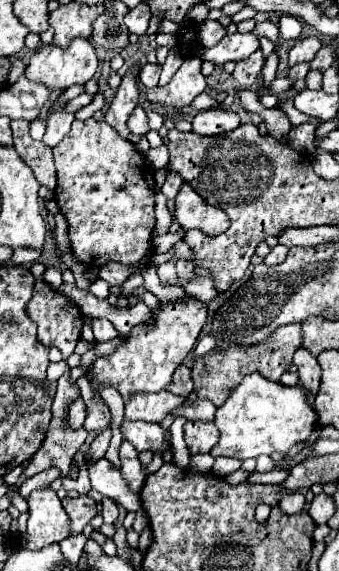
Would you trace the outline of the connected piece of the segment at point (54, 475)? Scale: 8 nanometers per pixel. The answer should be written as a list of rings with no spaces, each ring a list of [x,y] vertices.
[[[50,467],[50,469],[44,469],[42,473],[38,473],[38,475],[34,475],[34,477],[28,477],[28,479],[22,483],[20,491],[18,491],[18,493],[20,493],[20,497],[28,499],[32,491],[48,487],[54,479],[58,479],[58,475],[60,475],[60,471],[58,471],[56,467]]]

